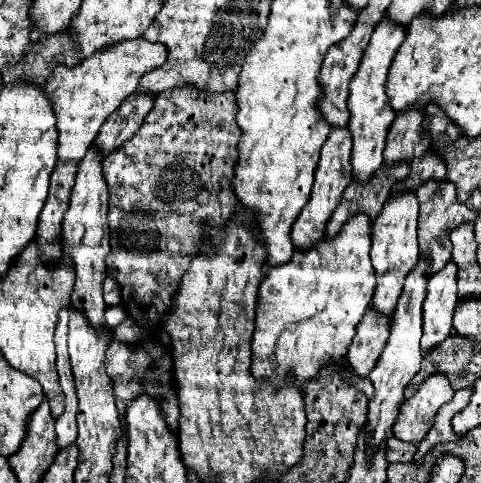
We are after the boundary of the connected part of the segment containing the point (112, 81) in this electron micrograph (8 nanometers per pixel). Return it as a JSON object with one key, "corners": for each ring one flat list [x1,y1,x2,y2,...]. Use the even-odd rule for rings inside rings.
{"corners":[[137,38,107,46,105,50,95,52,91,58,83,60,73,68,57,66,53,76,43,86,43,92,47,94,47,100,51,102,57,118,59,130,57,160,79,164,79,160,93,144,95,136,99,134,99,128,109,118,109,114,113,114,119,108,119,104,123,104,123,100,137,90,139,78,143,74,163,66,165,60,167,48,163,48,163,44,153,44]]}

